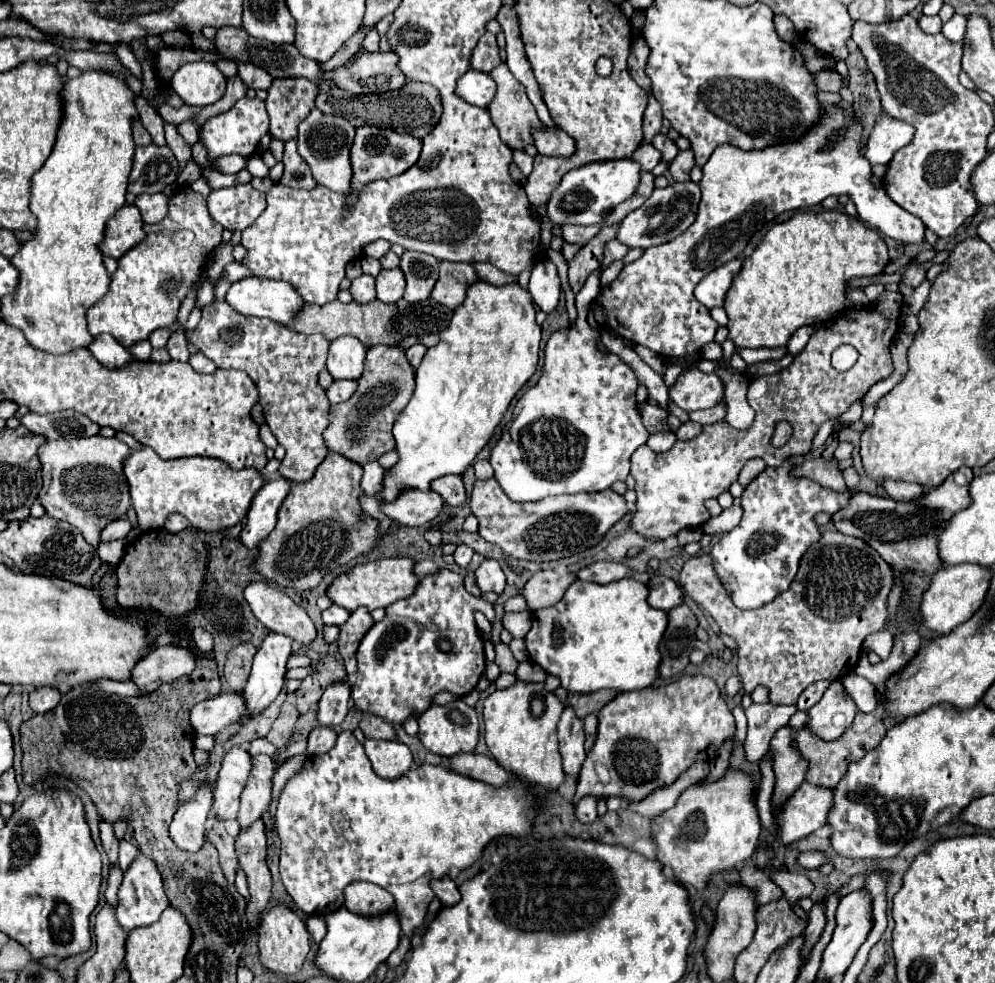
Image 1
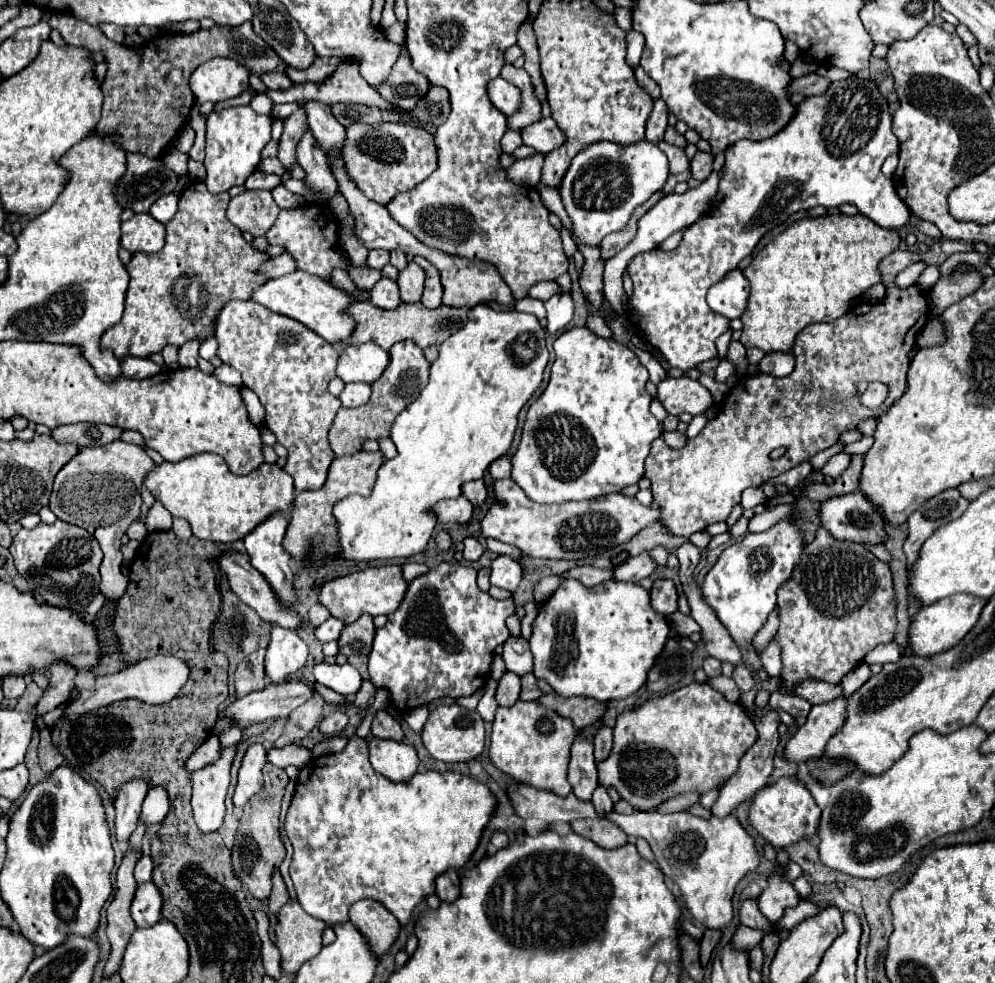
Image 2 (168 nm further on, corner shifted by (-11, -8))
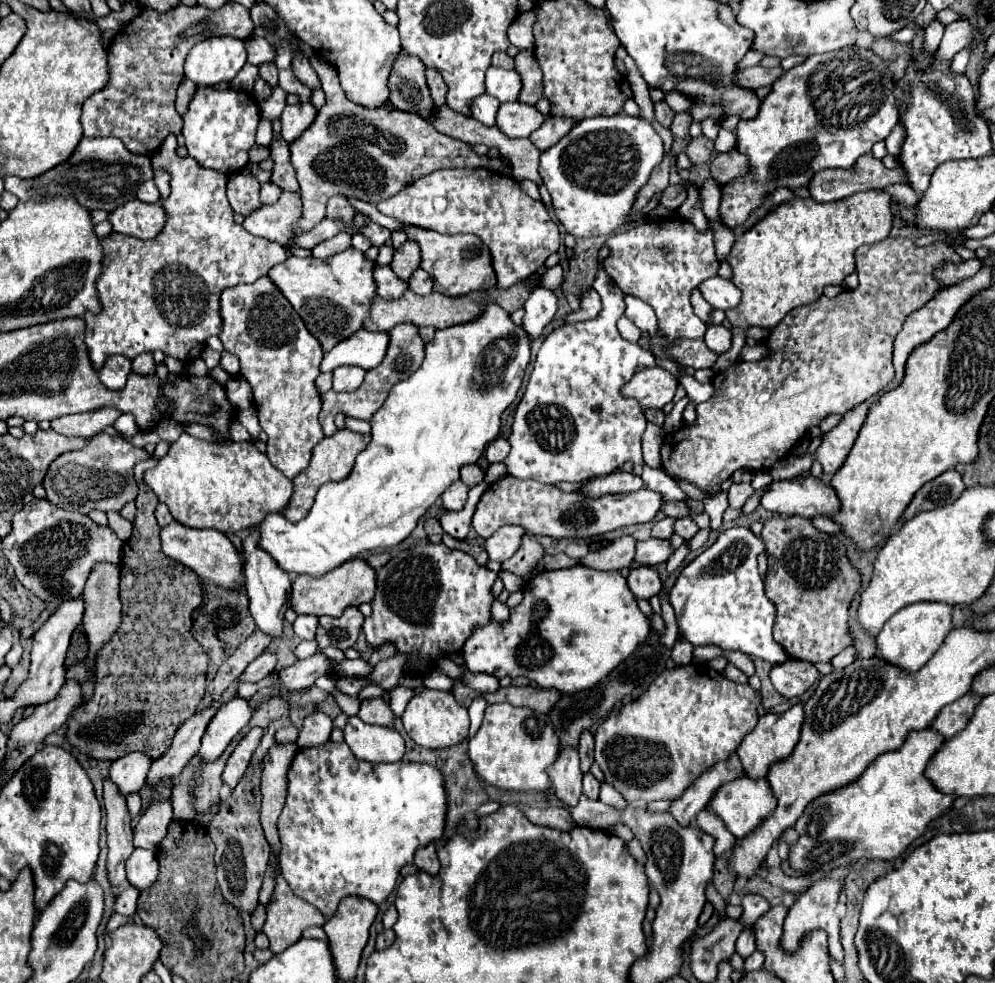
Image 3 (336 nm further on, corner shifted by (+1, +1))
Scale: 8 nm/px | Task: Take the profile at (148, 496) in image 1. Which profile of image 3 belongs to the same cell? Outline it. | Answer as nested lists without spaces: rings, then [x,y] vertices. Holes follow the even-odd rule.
[[[181,434],[159,460],[153,470],[145,472],[145,484],[157,494],[159,502],[165,502],[173,518],[191,528],[215,528],[223,534],[235,534],[245,528],[255,528],[269,512],[281,512],[293,494],[293,482],[271,466],[267,454],[259,452],[251,442],[215,444],[207,440]]]

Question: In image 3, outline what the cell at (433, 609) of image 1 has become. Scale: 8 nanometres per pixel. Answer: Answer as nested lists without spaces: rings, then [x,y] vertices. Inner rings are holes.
[[[417,542],[407,550],[395,552],[393,558],[377,570],[377,592],[373,598],[373,614],[365,618],[363,632],[367,642],[377,648],[383,642],[393,642],[399,652],[409,654],[411,676],[427,674],[435,664],[439,654],[447,652],[461,652],[465,640],[471,636],[471,630],[477,624],[487,624],[491,618],[491,586],[497,580],[497,574],[485,566],[479,566],[475,558],[461,550],[449,550],[445,544],[431,544],[431,542]]]

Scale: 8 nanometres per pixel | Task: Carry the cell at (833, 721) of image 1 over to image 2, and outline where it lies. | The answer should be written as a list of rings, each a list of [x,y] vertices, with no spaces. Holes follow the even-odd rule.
[[[843,695],[829,703],[813,705],[807,723],[799,727],[785,745],[785,757],[799,763],[823,755],[825,741],[829,741],[829,737],[833,737],[833,733],[845,725],[845,709],[847,699]]]

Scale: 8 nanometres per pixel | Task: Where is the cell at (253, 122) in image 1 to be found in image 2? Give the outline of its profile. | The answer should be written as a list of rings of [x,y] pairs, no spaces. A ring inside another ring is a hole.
[[[249,105],[223,109],[207,117],[207,147],[205,147],[205,185],[211,193],[225,193],[233,185],[243,185],[245,179],[257,169],[261,149],[271,141],[271,115],[259,115]]]

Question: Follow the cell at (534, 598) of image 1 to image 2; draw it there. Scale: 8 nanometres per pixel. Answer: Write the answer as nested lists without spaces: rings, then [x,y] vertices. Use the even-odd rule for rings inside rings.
[[[575,567],[567,573],[561,575],[563,579],[575,579],[575,581],[581,581],[585,587],[593,587],[593,585],[599,585],[603,581],[609,581],[611,579],[611,571],[603,571],[603,569],[595,569],[595,567]]]

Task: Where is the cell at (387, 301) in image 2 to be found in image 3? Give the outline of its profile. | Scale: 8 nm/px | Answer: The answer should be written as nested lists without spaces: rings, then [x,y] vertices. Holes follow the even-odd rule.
[[[377,266],[375,268],[375,280],[377,280],[377,294],[385,300],[401,298],[403,292],[409,288],[409,284],[395,276],[395,272],[389,266]]]

